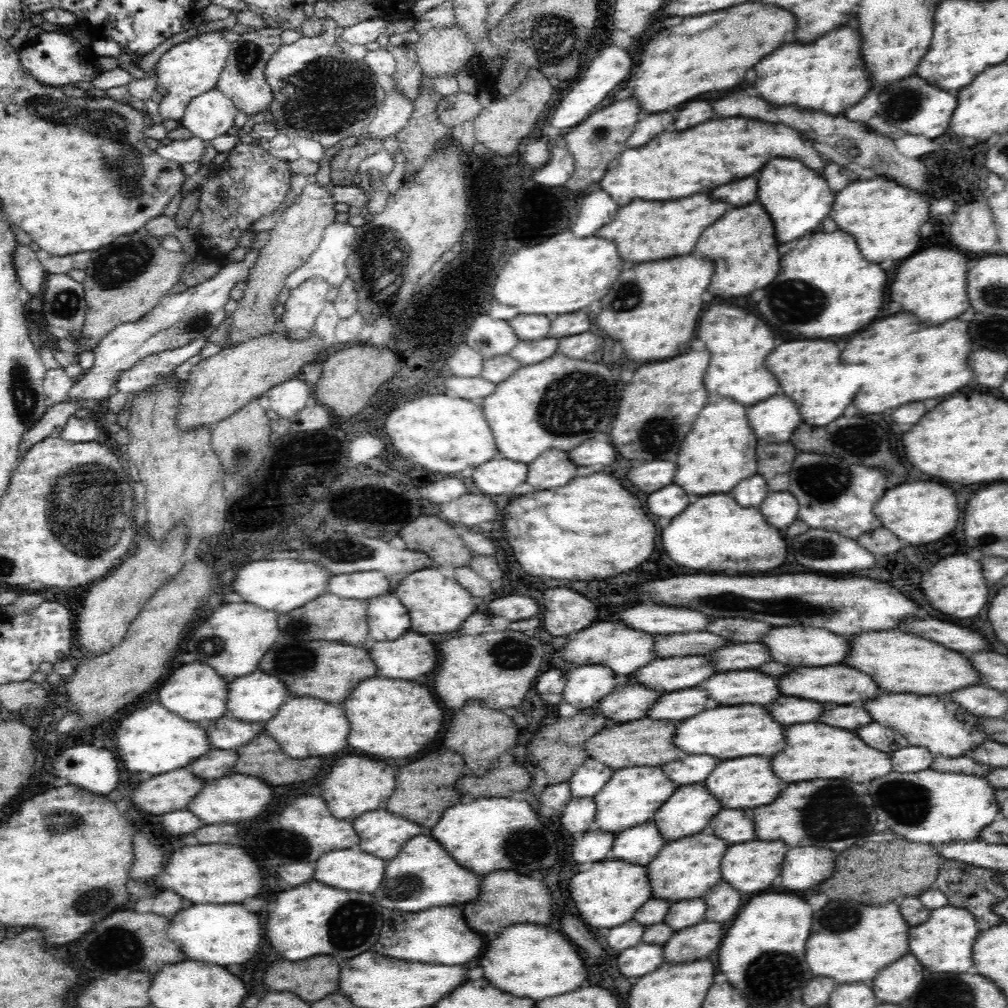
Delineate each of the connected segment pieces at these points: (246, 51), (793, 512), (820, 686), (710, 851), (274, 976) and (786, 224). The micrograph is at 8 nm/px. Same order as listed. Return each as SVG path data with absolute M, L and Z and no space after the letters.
M267 27L258 32L248 32L236 42L231 43L231 51L226 60L226 67L218 80L217 89L230 98L235 107L246 116L252 116L252 114L258 114L264 110L268 111L274 100L274 93L265 80L264 70L268 60L272 58L272 54L278 51L282 45L280 38L282 32L283 30L280 28Z
M788 491L770 492L758 507L768 524L780 530L786 529L798 519L799 508L798 499Z
M844 663L838 664L838 666L826 666L826 668L824 666L820 666L820 668L798 668L790 674L786 674L784 678L780 678L780 690L786 696L802 696L808 700L834 702L834 704L859 704L884 693L880 687L876 686L876 681L872 679L872 676Z
M697 832L678 840L668 841L660 849L660 854L648 864L652 894L656 898L670 902L704 896L706 890L720 882L720 862L724 858L726 848L728 846L724 840L708 832Z
M314 956L298 962L278 960L266 968L264 984L270 990L290 990L306 1002L316 1002L338 992L338 964L341 962L336 962L332 956Z
M792 158L770 160L764 166L764 170L758 178L758 184L760 184L760 188L758 188L756 198L772 217L778 244L799 239L801 236L811 234L812 230L816 230L822 224L822 220L829 216L832 204L834 204L834 196L837 195L830 190L822 174L818 174L816 170L812 170Z

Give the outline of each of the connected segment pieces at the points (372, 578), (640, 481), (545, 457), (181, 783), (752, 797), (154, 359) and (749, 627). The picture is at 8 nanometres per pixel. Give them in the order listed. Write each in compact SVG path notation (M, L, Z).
M380 571L333 575L326 584L326 592L345 599L367 600L392 592L392 580L388 580L390 578Z
M646 462L628 474L628 480L640 492L652 494L666 484L672 484L676 476L676 462Z
M548 450L542 452L536 460L528 463L528 474L525 481L540 490L558 488L568 484L576 476L578 466L570 460L564 450Z
M184 767L138 784L132 792L132 800L144 812L168 814L186 808L200 788L204 788L204 780Z
M744 756L734 760L724 760L706 780L708 790L720 800L724 808L756 808L770 804L782 792L780 778L772 772L772 760L762 756Z
M200 338L200 340L192 340L176 350L166 350L144 356L138 364L125 370L118 378L118 382L114 384L113 390L126 392L126 394L134 394L142 392L146 388L150 388L152 384L156 384L156 380L164 380L170 376L170 372L174 372L180 364L186 362L191 356L196 356L209 342L208 338Z
M714 618L706 632L720 634L732 642L758 642L772 630L770 624L746 618Z

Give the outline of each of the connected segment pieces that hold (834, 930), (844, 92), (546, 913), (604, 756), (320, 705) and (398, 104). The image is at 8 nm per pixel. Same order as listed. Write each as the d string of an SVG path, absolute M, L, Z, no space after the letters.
M834 900L814 912L806 960L816 976L828 976L835 984L870 983L878 970L908 954L908 932L910 926L902 918L898 902L868 906L856 900Z
M850 26L832 30L812 44L794 44L794 42L784 44L780 50L776 50L774 54L770 54L768 58L760 60L760 64L754 66L754 70L758 72L758 80L754 86L760 92L760 96L764 100L768 100L770 104L798 104L802 108L824 110L828 114L838 116L848 106L860 102L866 96L866 92L872 88L870 76L868 76L868 70L862 62L858 44L860 44L860 36L858 36L858 32L854 34L854 30Z
M490 872L482 880L482 894L474 902L466 902L464 908L464 919L466 922L478 930L478 932L502 932L506 926L512 924L524 924L524 922L534 922L534 924L550 924L554 920L554 900L550 894L550 888L534 880L530 876L520 876L516 872Z
M640 718L636 722L611 724L584 742L584 749L586 749L588 757L608 765L614 771L628 767L662 766L684 756L672 744L674 730L676 730L676 722L652 720L652 718Z
M294 697L286 699L280 706L280 712L266 722L266 734L270 734L280 748L290 758L308 758L316 756L334 756L348 746L350 724L342 708L326 704L318 698Z
M394 87L386 93L384 102L378 106L372 122L368 125L369 138L383 142L388 136L396 136L402 128L406 128L414 109L415 103Z

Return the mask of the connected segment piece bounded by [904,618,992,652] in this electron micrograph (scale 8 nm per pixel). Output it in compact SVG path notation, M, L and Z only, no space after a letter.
M908 618L904 622L904 626L906 626L904 630L907 632L928 640L934 640L938 644L944 644L946 648L952 648L952 650L962 650L962 652L992 650L990 642L986 642L986 638L982 634L972 632L968 628L962 628L958 624L942 622L936 618L924 618L924 620Z

